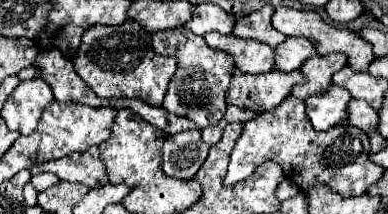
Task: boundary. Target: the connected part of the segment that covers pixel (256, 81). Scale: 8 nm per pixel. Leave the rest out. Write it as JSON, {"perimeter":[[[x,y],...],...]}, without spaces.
{"perimeter":[[[235,72],[227,90],[227,104],[235,104],[241,110],[253,110],[255,114],[271,112],[285,98],[289,98],[291,88],[305,84],[301,72],[265,72],[265,74],[243,74]]]}

